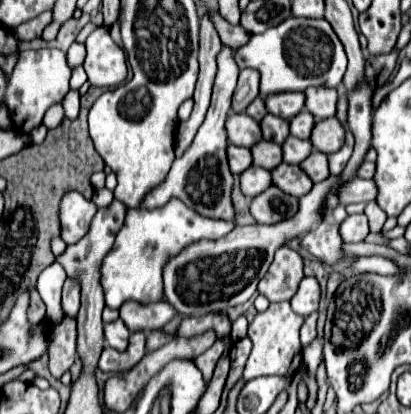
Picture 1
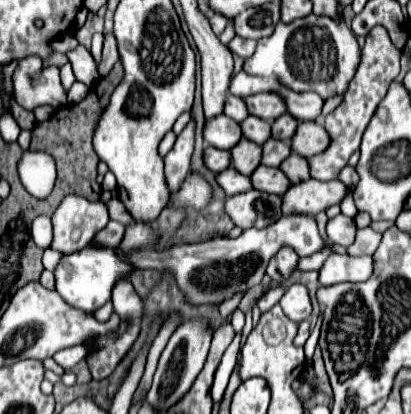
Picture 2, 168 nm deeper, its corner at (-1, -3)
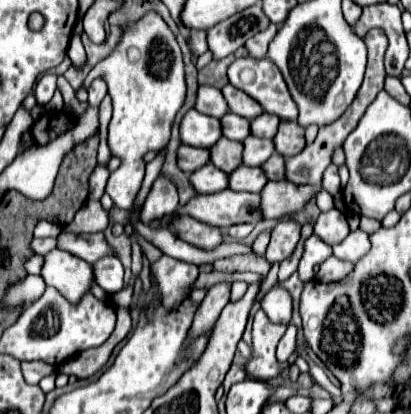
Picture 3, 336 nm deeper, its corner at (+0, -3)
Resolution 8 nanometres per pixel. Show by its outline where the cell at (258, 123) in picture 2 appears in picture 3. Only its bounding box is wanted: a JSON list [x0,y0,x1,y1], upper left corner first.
[220,112,248,140]

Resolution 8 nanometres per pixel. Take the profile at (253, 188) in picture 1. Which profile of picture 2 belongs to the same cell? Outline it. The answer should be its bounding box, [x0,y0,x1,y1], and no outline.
[217,166,253,196]

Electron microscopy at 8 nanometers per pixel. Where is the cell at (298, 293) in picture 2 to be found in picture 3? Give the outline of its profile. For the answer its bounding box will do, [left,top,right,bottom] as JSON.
[260,286,292,324]

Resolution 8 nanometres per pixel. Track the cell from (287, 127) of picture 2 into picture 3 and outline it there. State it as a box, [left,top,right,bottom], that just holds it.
[250,114,280,140]

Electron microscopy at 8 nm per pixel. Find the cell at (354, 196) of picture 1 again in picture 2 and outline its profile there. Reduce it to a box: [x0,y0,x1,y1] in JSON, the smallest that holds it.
[283,180,351,214]

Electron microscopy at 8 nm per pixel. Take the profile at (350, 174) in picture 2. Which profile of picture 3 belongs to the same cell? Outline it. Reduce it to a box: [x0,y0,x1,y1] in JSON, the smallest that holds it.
[322,166,340,196]

